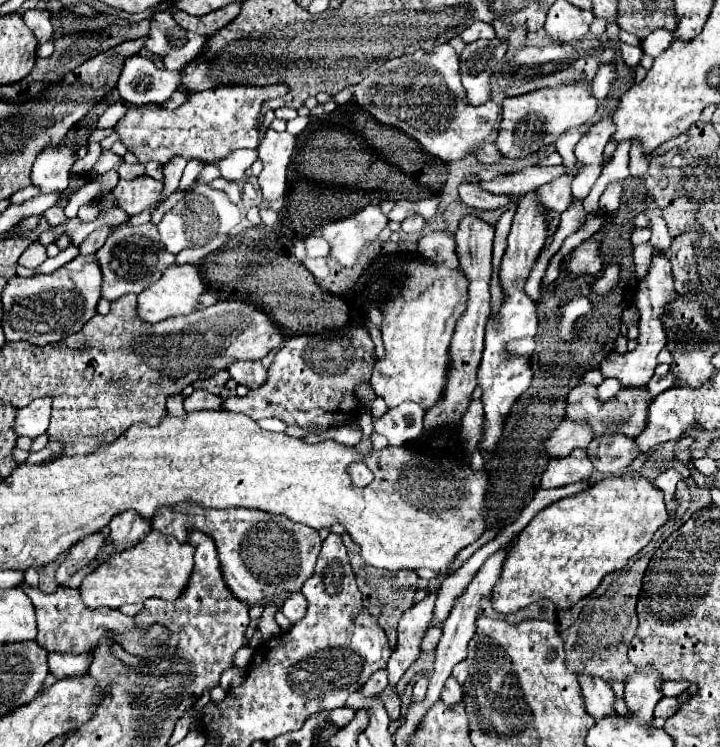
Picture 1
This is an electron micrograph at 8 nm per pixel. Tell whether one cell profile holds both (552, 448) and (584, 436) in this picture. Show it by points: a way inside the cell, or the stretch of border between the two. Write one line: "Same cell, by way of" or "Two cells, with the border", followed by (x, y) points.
Same cell, by way of (568, 442)

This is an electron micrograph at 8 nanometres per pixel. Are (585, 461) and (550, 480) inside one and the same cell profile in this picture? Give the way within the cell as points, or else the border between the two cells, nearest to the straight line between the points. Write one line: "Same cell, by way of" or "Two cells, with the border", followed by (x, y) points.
Same cell, by way of (568, 469)

